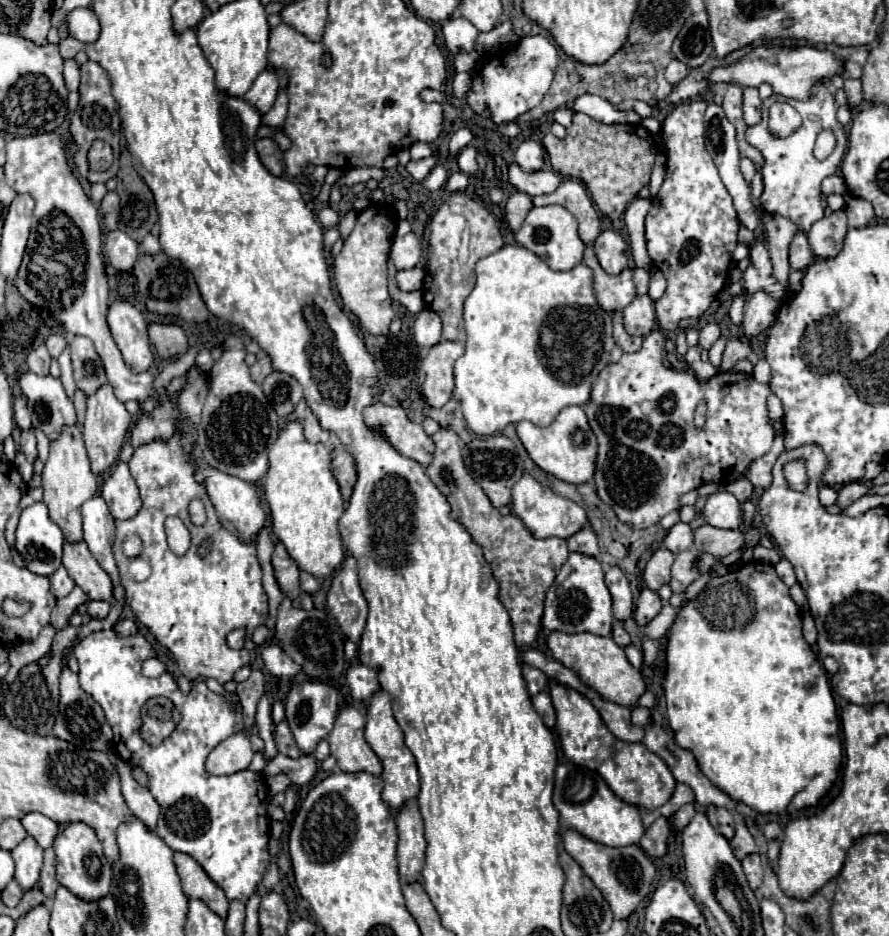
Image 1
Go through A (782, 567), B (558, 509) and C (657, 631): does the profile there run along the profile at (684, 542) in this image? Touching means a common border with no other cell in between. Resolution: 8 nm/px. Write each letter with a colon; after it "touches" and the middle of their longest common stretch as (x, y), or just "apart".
A: apart
B: apart
C: apart

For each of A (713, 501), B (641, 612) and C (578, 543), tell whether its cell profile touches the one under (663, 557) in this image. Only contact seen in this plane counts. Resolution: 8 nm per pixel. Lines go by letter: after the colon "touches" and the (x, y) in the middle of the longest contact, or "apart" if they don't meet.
A: apart
B: touches (649, 588)
C: apart

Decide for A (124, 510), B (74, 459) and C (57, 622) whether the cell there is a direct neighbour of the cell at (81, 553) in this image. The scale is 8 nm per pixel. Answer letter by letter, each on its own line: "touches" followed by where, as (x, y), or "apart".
A: apart
B: touches (73, 543)
C: touches (82, 591)

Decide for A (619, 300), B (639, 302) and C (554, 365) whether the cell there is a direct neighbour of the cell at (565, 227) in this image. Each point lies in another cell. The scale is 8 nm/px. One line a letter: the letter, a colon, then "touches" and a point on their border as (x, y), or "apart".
A: touches (583, 253)
B: apart
C: touches (543, 259)

